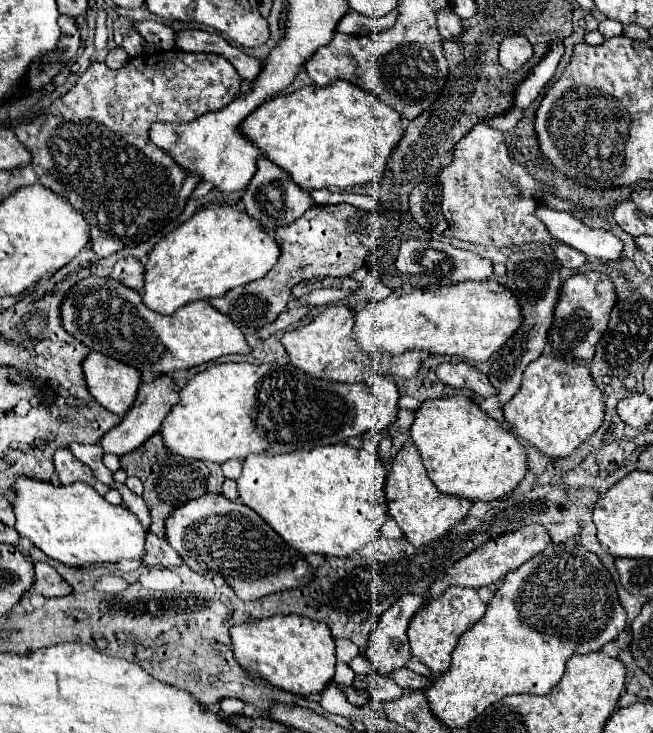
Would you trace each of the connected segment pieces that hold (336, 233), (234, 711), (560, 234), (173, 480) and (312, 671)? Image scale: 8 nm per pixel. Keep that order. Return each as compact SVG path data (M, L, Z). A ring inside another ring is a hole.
M340 203L340 205L314 205L294 223L282 225L274 233L282 249L280 261L262 279L246 283L244 287L234 287L226 295L210 299L212 307L228 315L242 331L256 331L272 323L288 307L288 303L292 301L292 287L296 283L314 277L346 277L354 273L364 265L366 255L380 241L390 241L394 237L394 225L382 225L384 237L370 239L364 233L354 233L348 229L346 219L352 215L360 215L366 225L376 223L376 217L372 217L372 213L362 213L348 203Z
M224 699L220 703L220 709L224 715L242 715L244 713L244 703L236 701L236 699Z
M548 207L538 209L540 219L548 225L548 231L558 241L582 251L590 259L618 261L622 255L622 241L606 229L586 227L582 221L574 219L572 213L554 211Z
M154 433L142 447L122 455L120 461L122 461L122 469L128 475L136 475L142 479L142 483L144 483L142 497L152 515L150 531L156 533L158 537L164 537L164 521L168 519L168 513L174 509L174 505L182 505L184 501L206 493L206 477L208 477L206 463L198 461L198 459L178 457L164 445L164 439L160 433Z
M300 615L250 619L234 625L230 629L230 639L234 647L234 657L242 667L256 671L258 677L270 681L284 691L296 695L320 693L334 677L334 639L328 625L320 621Z

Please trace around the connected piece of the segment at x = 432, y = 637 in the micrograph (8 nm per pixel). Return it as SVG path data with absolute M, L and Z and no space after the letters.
M448 587L438 599L424 605L408 625L408 639L412 655L416 655L434 675L442 675L450 669L450 653L454 651L460 635L476 621L482 619L486 603L480 601L476 589Z

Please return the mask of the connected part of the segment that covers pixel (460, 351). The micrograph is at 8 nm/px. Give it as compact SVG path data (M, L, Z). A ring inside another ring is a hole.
M496 279L486 281L464 281L446 287L416 287L410 291L396 289L390 297L366 305L354 323L354 339L364 349L364 353L390 353L400 355L406 349L420 349L430 355L450 355L466 361L488 361L492 353L496 353L508 339L514 337L518 327L522 325L524 315L518 307L518 297L510 289L506 289Z

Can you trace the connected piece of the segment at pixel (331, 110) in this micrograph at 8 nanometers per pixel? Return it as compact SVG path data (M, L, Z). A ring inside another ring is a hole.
M344 79L332 81L328 87L308 85L292 93L280 93L262 103L242 123L242 133L252 139L264 157L288 171L302 189L348 189L378 181L384 175L386 161L404 135L402 119L396 109L380 101L370 91L356 87Z

